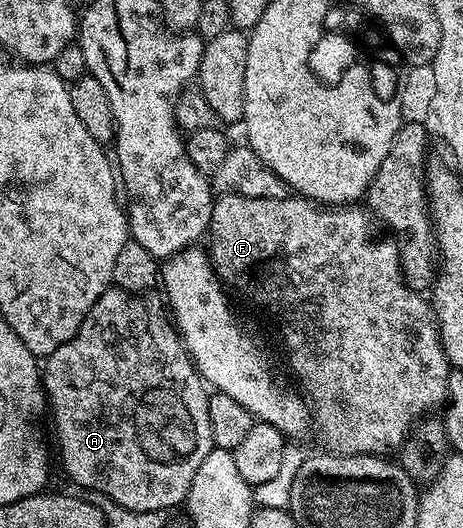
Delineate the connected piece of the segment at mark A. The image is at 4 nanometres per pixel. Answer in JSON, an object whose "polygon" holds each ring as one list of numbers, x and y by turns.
{"polygon":[[110,286,91,306,87,318,79,326,79,330,59,350,55,350,43,360,43,383,47,397,48,407,53,412,53,424,57,427,57,444,61,447,61,464,65,472,81,488,89,492,98,492,106,496,106,501,123,506,132,512,160,512,165,508,173,508,186,503,186,496,196,471,202,465,204,458,213,450,213,438,211,436,211,414,207,414,210,393,207,385,201,379,193,357,189,355,178,329,171,323,170,313,163,303,160,295,142,294,139,292,124,292,122,288]]}

